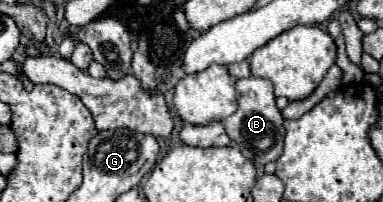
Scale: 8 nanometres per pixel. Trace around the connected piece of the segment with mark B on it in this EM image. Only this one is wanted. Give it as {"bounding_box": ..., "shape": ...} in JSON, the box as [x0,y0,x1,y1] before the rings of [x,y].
{"bounding_box":[224,77,284,165],"shape":[[[248,77],[236,81],[236,95],[238,95],[238,109],[230,117],[226,117],[224,129],[230,137],[230,141],[240,149],[240,153],[250,159],[252,163],[266,165],[268,161],[276,161],[282,155],[284,147],[284,119],[280,109],[276,107],[274,87],[270,79],[264,77]]]}

